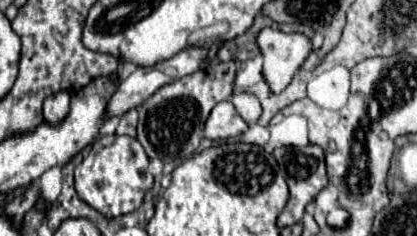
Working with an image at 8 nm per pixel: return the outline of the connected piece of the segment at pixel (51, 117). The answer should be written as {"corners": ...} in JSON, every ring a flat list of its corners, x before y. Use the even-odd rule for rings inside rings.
{"corners":[[57,92,43,104,43,122,57,126,69,112,69,92]]}

